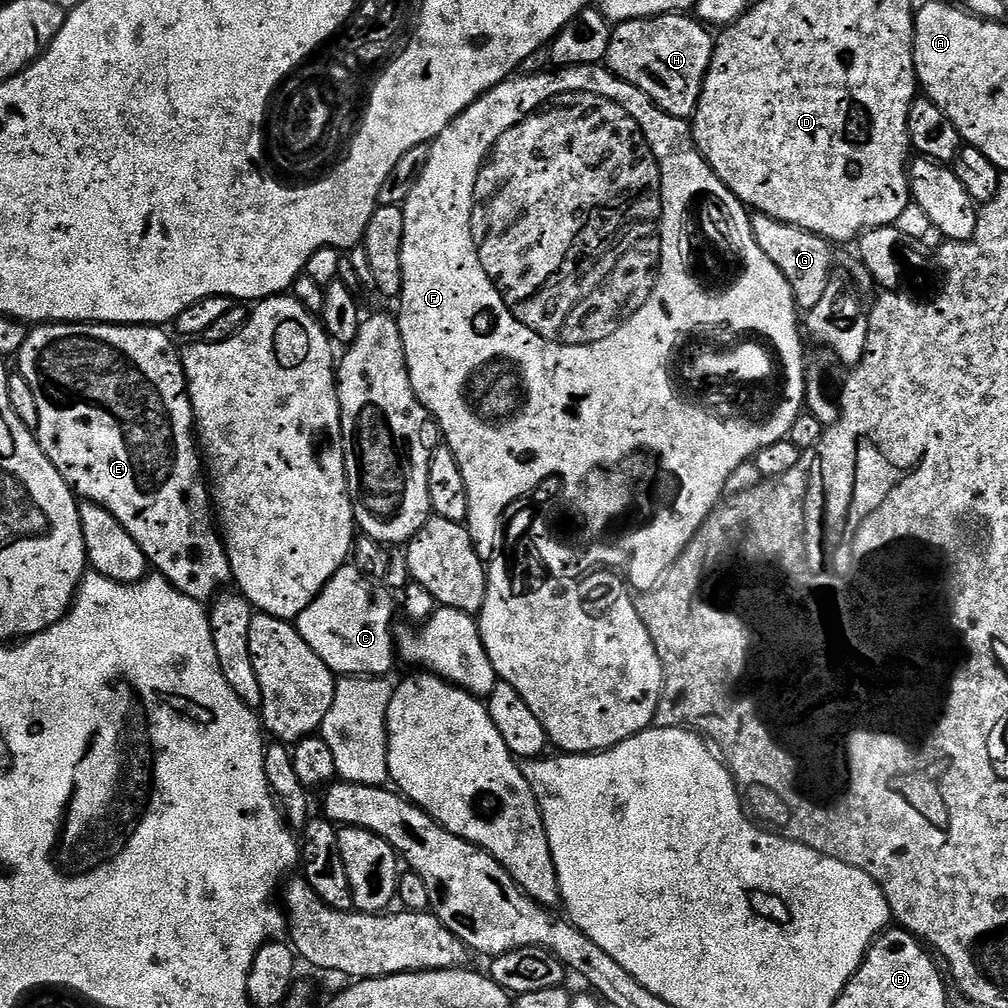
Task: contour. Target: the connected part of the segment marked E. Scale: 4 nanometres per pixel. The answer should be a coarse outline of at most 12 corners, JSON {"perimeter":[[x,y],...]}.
{"perimeter":[[35,325],[36,441],[201,602],[232,571],[160,326]]}

